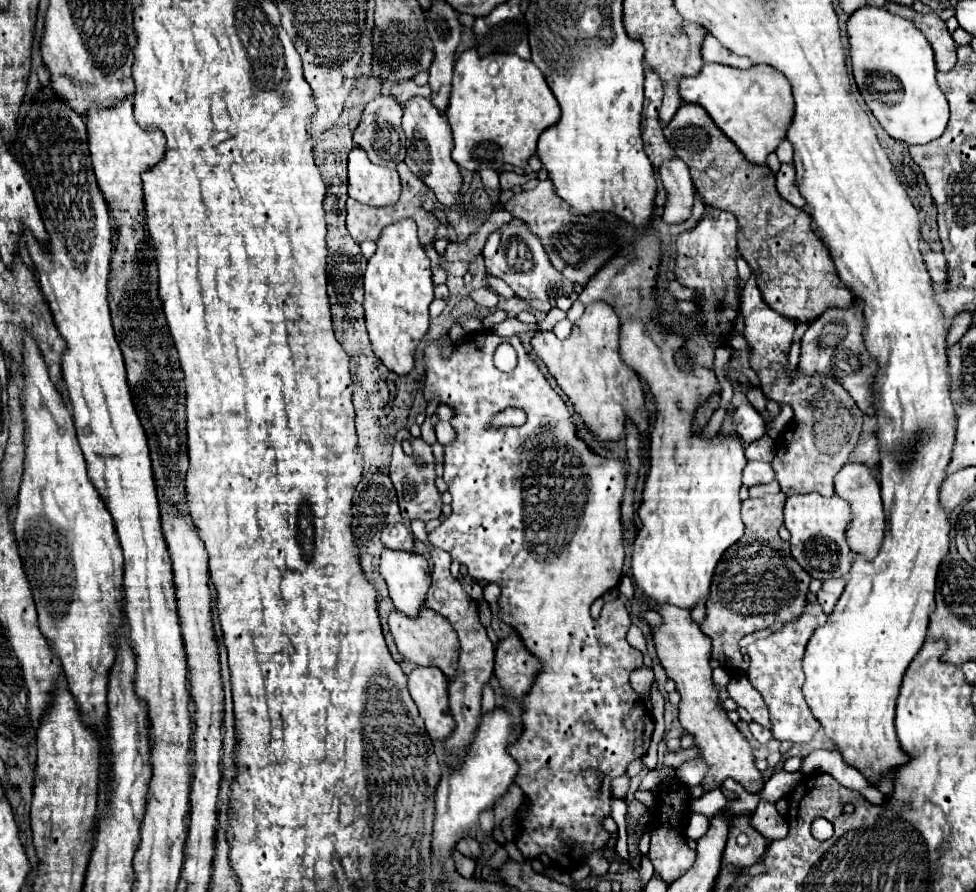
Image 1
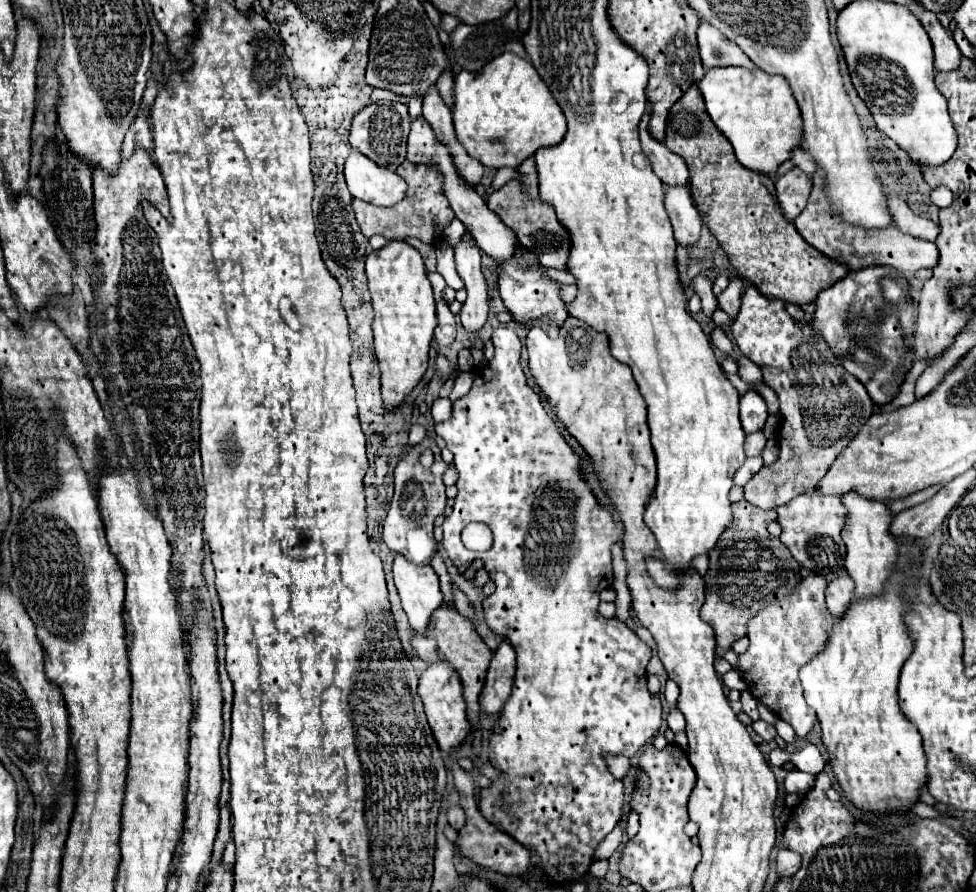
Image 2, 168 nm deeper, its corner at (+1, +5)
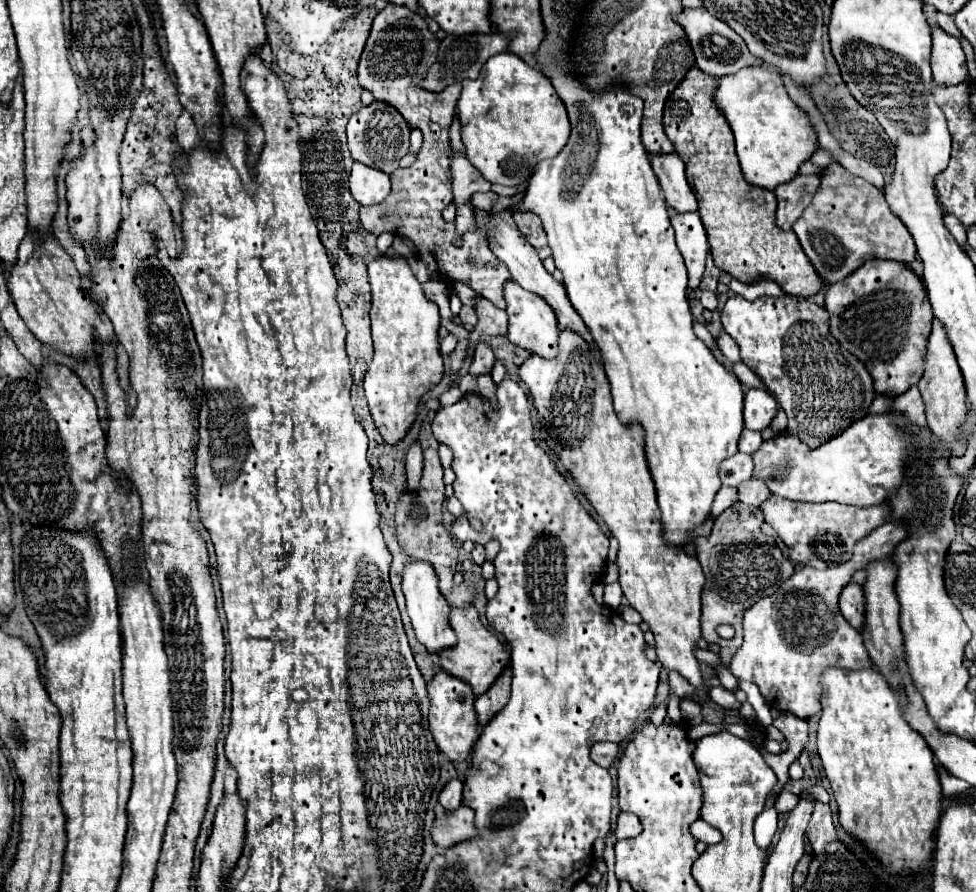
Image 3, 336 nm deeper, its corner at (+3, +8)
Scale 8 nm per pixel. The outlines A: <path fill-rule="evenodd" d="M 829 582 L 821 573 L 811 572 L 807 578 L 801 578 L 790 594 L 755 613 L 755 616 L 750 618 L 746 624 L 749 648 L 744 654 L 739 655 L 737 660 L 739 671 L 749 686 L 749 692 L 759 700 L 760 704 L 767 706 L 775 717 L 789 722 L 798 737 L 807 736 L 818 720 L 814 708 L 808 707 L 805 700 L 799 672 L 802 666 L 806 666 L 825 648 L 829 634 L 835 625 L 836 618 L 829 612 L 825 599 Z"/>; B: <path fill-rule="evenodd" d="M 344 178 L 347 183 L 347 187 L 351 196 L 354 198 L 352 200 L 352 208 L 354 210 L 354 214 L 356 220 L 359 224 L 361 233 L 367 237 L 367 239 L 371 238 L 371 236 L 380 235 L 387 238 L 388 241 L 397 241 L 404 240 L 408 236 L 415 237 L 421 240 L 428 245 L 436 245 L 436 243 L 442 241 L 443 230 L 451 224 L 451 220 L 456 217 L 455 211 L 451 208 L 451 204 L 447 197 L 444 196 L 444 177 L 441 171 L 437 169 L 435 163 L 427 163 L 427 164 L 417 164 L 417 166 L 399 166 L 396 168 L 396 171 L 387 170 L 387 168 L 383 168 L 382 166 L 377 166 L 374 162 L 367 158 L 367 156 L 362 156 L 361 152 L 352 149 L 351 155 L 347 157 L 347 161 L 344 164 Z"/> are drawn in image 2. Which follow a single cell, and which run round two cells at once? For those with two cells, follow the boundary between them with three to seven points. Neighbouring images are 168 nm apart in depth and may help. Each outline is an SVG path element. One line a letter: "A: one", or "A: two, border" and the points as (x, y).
A: one
B: two, border (396, 171), (406, 183), (404, 195), (396, 203), (390, 206), (377, 206), (354, 199)

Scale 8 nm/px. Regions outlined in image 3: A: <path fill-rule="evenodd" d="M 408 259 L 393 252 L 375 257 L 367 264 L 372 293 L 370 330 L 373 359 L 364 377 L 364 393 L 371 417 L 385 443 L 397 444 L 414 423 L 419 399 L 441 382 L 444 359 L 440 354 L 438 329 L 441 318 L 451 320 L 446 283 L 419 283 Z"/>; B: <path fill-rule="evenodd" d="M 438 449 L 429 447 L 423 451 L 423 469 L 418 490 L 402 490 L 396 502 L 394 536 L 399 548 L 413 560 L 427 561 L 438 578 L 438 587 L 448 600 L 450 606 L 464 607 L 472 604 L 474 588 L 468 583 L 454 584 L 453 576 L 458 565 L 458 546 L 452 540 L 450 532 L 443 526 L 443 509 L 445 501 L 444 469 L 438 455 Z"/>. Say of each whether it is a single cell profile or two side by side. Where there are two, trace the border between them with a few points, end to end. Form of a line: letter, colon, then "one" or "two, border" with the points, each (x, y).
A: two, border (422, 284), (421, 287), (424, 294), (436, 305), (438, 313), (442, 317)
B: one

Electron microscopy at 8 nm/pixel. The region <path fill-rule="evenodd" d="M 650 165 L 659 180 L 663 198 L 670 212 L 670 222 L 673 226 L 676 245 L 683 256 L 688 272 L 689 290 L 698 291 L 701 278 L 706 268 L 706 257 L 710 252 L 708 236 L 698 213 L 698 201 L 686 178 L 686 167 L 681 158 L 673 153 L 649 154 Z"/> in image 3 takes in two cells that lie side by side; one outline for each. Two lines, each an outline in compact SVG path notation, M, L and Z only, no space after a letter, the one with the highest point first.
M674 152L649 154L649 158L668 208L678 212L698 210L698 201L687 181L681 158Z
M669 209L676 245L683 256L688 272L689 290L698 291L710 252L708 236L698 210L678 212Z

